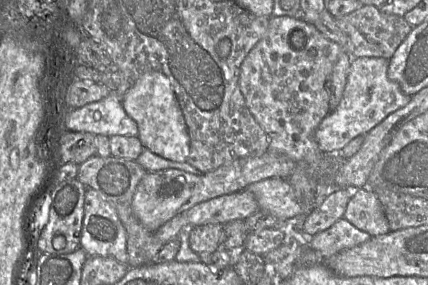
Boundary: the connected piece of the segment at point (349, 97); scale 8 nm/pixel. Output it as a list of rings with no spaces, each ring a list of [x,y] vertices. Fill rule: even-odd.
[[[359,57],[351,61],[342,99],[334,111],[329,112],[314,133],[314,138],[325,154],[337,154],[353,138],[368,134],[389,114],[407,105],[411,96],[405,94],[398,83],[388,78],[389,59]]]

